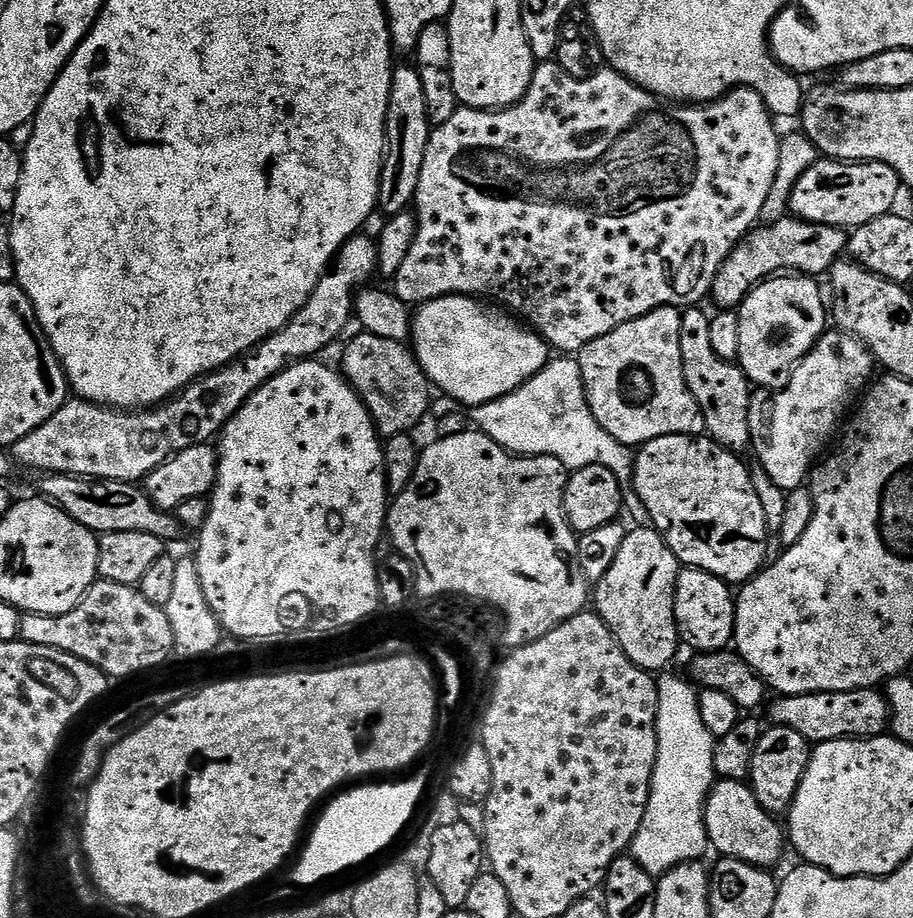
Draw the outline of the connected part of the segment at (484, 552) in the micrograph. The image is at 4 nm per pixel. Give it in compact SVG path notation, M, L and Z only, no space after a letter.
M469 430L464 433L454 434L452 437L441 436L434 439L429 448L425 447L420 454L420 461L414 470L414 478L410 478L410 486L398 494L388 508L387 535L392 536L397 553L404 556L410 563L418 563L415 590L423 593L444 592L445 589L456 589L461 592L475 593L475 596L485 597L495 601L507 609L510 626L507 630L507 647L518 648L522 644L529 644L554 630L562 622L574 618L585 611L590 604L590 582L580 569L580 541L578 533L568 525L564 513L564 487L568 484L569 469L558 462L553 456L518 456L508 452L496 440L491 440L487 432Z

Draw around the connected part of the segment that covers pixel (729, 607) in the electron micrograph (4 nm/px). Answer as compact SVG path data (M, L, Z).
M685 567L676 577L676 601L674 602L676 625L680 639L697 653L722 652L733 643L736 635L736 602L734 592L714 574L697 568Z

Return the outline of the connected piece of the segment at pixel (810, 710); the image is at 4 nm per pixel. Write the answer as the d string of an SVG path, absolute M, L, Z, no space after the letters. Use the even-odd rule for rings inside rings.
M855 688L849 692L811 692L801 696L780 696L772 704L773 725L798 730L813 745L845 738L883 736L890 724L888 699L876 688Z

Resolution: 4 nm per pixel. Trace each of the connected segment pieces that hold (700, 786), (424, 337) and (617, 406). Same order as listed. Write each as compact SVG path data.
M661 675L656 681L658 754L646 814L630 849L630 855L640 863L642 870L654 878L663 876L680 864L699 861L700 855L709 851L704 803L718 779L714 770L717 737L712 736L702 722L702 710L698 708L700 692L687 679L684 681L680 676L668 675Z
M439 296L419 305L412 317L410 348L439 391L471 406L509 396L541 372L550 359L549 346L537 332L515 315L474 296Z
M679 308L650 310L650 314L634 318L618 326L618 330L610 330L610 334L594 338L594 342L590 342L578 354L584 393L590 410L598 426L602 426L602 430L606 430L606 434L613 436L620 444L639 446L663 436L705 435L702 410L694 394L690 394L684 377L682 346L678 342L678 334L682 330L680 313Z

